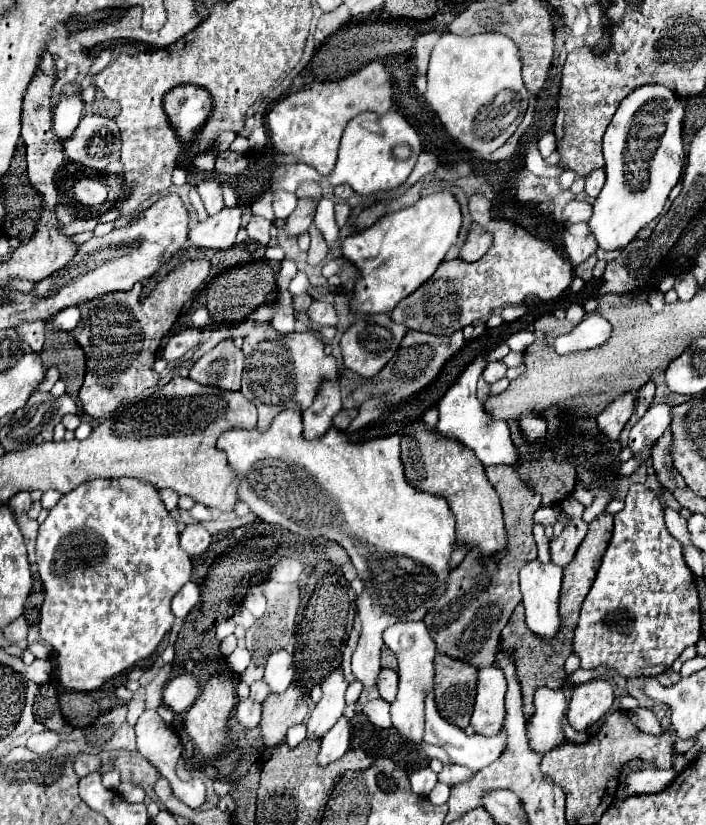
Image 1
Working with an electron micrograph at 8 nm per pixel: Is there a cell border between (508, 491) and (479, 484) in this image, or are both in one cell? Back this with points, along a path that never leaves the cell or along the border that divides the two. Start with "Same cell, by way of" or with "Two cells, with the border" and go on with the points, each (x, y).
Two cells, with the border (469, 549), (479, 548), (480, 552), (487, 556), (506, 547), (506, 531), (501, 502), (495, 488), (487, 479), (485, 466)

